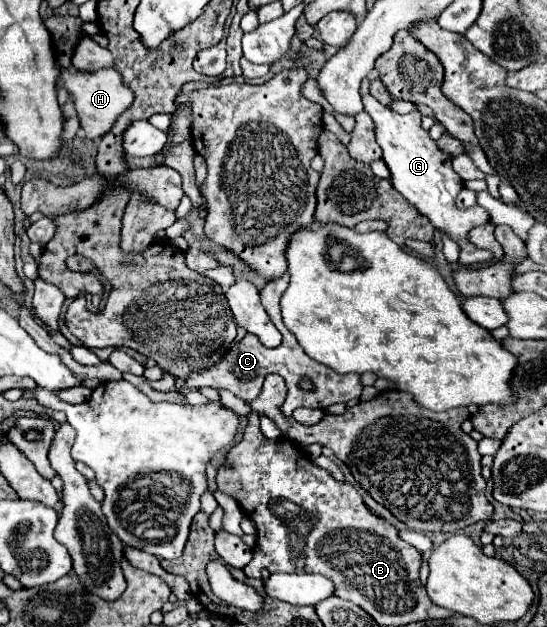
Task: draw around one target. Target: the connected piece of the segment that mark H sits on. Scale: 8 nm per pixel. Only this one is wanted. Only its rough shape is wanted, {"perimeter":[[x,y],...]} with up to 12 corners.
{"perimeter":[[61,69],[87,139],[131,105],[115,69]]}

